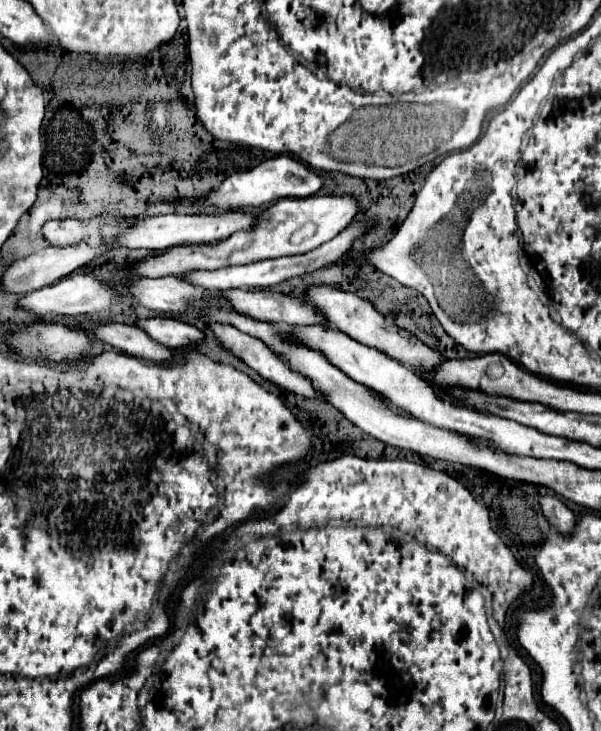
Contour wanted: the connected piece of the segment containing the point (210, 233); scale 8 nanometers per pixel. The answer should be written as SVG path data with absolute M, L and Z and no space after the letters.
M235 211L235 213L219 213L219 215L153 215L153 217L145 217L141 221L135 223L135 227L123 227L115 239L113 239L113 247L127 247L127 249L169 249L175 245L189 245L189 243L217 243L227 239L231 233L241 231L241 229L251 229L255 223L257 215L251 213L243 213L243 211Z

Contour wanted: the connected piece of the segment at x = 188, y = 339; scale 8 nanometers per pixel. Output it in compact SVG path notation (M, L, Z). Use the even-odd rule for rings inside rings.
M169 317L137 319L133 325L141 331L145 331L155 343L159 343L163 347L173 347L173 349L189 347L203 339L203 333L197 327L177 321L177 319L169 319Z

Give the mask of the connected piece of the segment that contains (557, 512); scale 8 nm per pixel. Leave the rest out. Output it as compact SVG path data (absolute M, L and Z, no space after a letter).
M539 497L539 503L543 507L543 515L551 525L555 525L559 531L569 533L575 525L575 515L571 509L567 509L559 499L555 497Z

